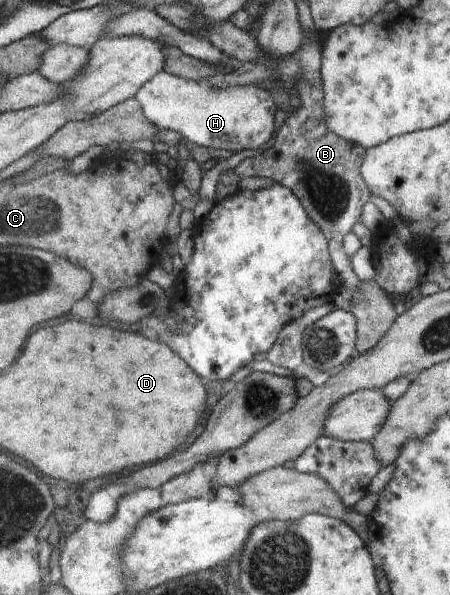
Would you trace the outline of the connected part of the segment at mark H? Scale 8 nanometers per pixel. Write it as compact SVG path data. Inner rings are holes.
M163 69L141 86L135 100L141 105L143 114L159 129L175 130L189 143L215 148L223 155L263 148L276 135L273 132L278 106L263 84L217 89L196 80L176 77Z

